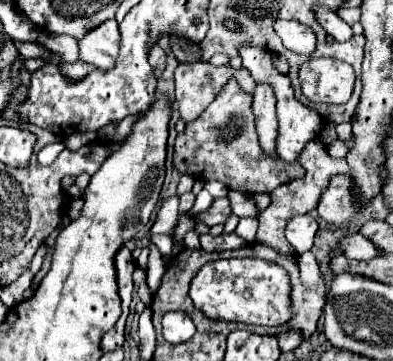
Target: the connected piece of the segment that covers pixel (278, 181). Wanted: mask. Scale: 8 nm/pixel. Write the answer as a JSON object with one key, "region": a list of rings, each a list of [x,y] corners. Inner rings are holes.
{"region":[[[234,80],[228,82],[228,86],[214,98],[198,120],[188,122],[186,130],[178,134],[174,146],[174,166],[180,174],[194,174],[198,180],[218,180],[230,190],[244,194],[272,192],[274,188],[306,174],[302,166],[286,164],[282,158],[270,158],[264,154],[254,126],[252,94],[242,92]]]}

